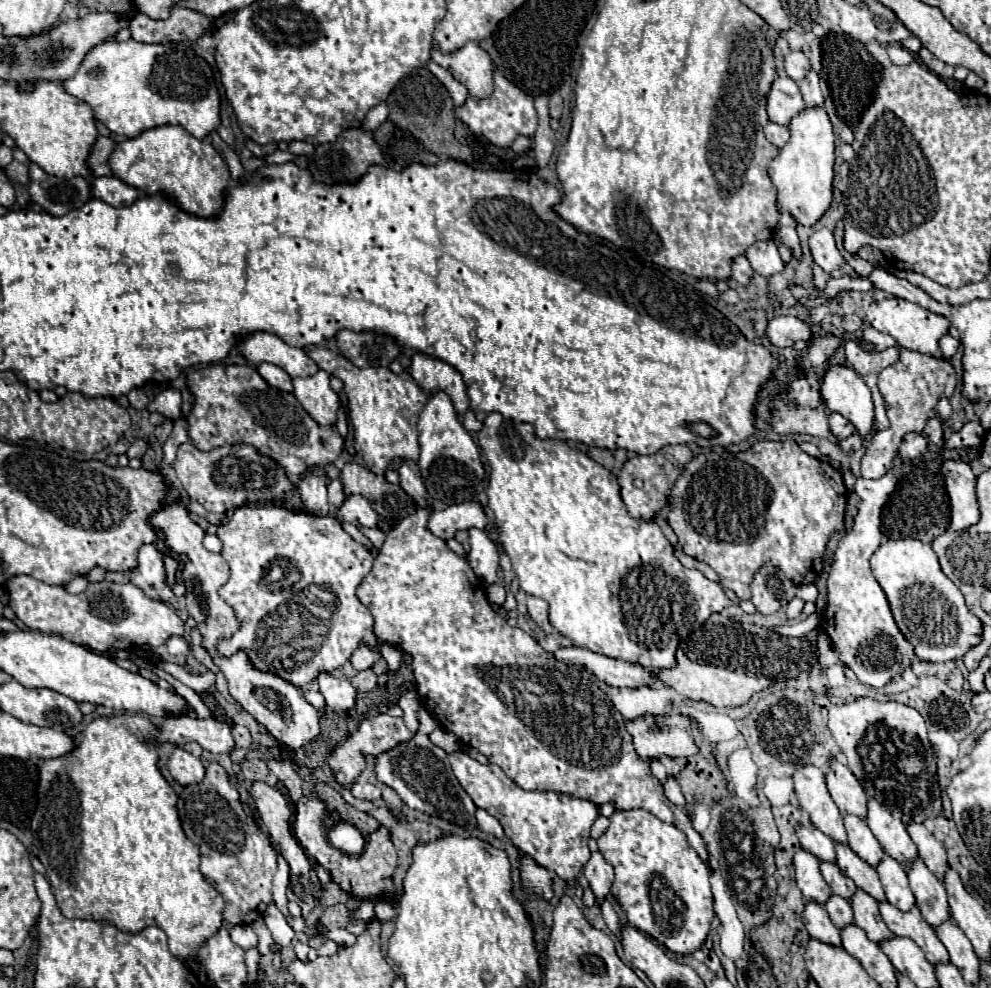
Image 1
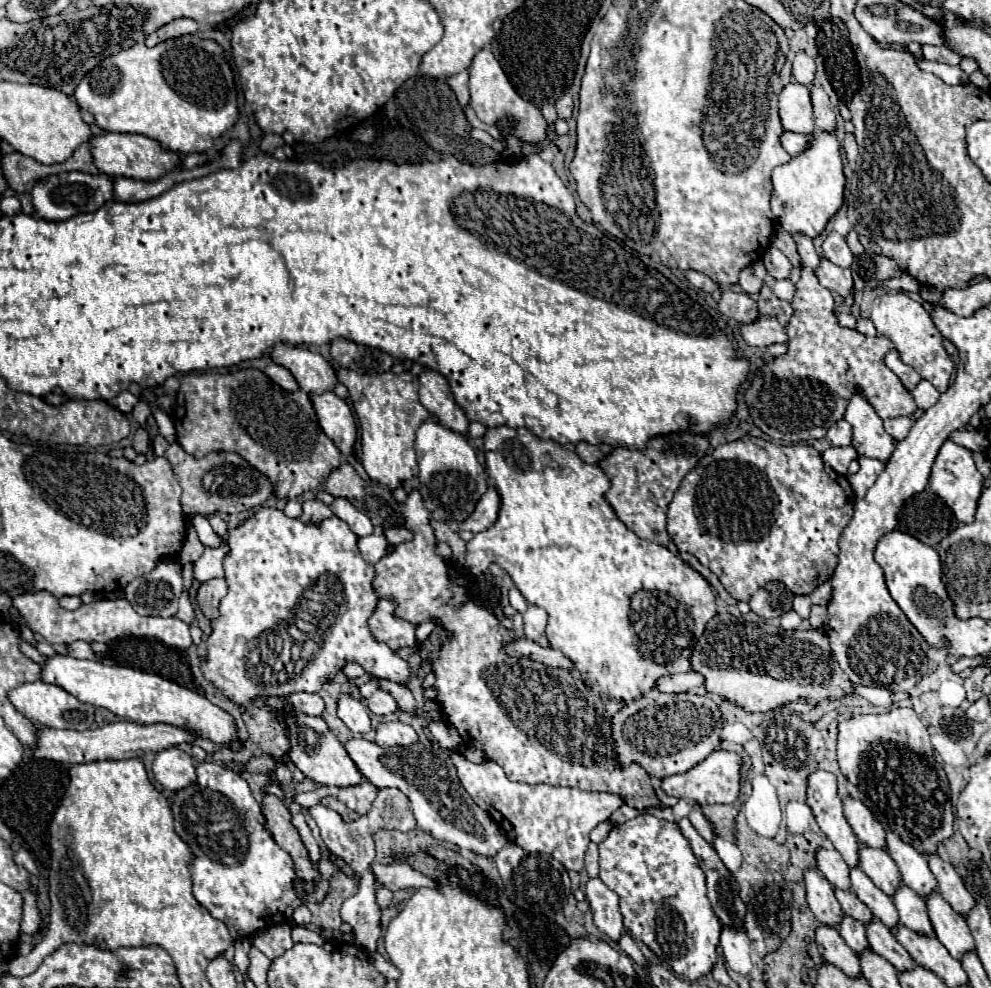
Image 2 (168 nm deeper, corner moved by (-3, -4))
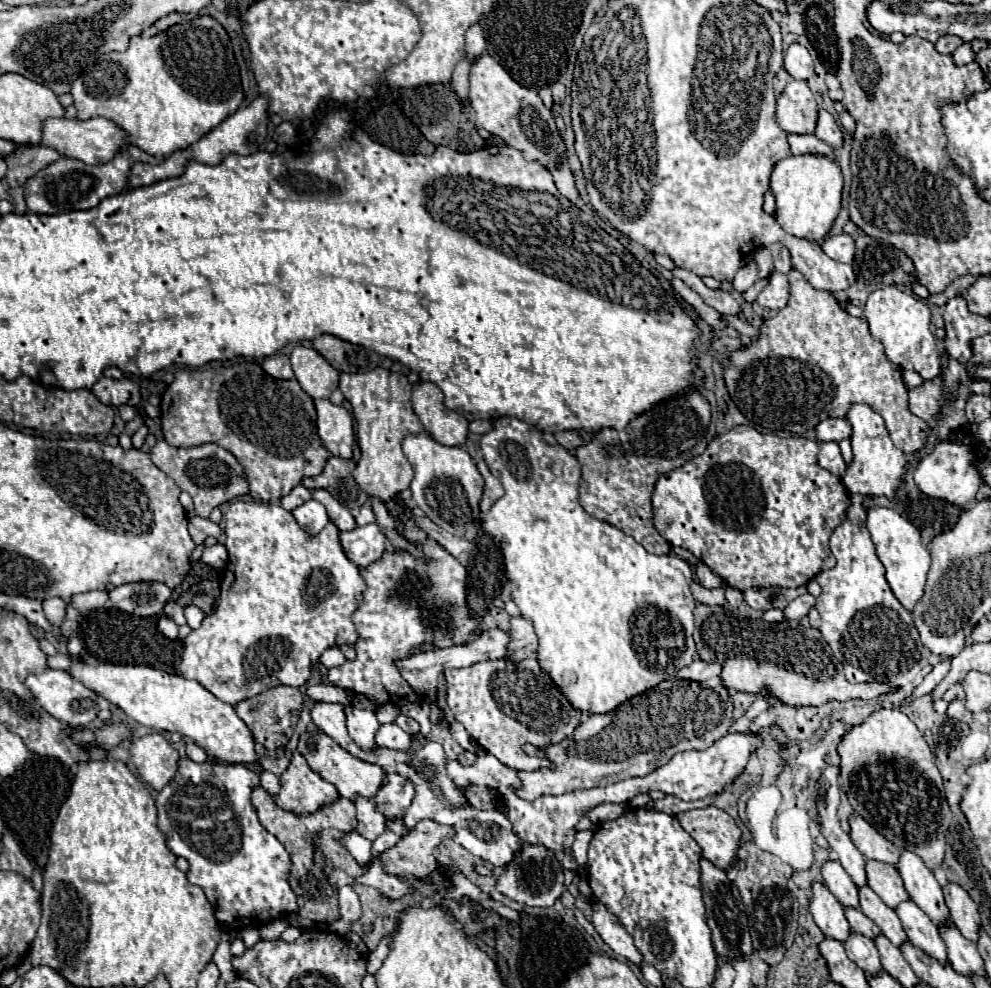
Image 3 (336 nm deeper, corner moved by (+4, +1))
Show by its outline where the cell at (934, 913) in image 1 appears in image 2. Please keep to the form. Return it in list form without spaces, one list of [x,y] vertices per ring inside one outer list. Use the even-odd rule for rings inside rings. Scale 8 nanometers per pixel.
[[[939,893],[929,895],[927,911],[937,939],[947,947],[947,951],[955,959],[961,959],[965,953],[975,951],[975,941],[967,927],[967,921],[961,915],[957,915]]]

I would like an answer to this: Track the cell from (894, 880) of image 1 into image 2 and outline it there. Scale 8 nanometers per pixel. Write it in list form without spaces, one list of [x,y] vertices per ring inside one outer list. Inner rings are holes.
[[[903,885],[895,893],[893,903],[895,903],[897,911],[899,911],[901,925],[905,925],[907,929],[911,929],[911,931],[915,931],[919,935],[933,937],[933,925],[929,921],[925,901],[917,893],[913,893],[907,885]]]

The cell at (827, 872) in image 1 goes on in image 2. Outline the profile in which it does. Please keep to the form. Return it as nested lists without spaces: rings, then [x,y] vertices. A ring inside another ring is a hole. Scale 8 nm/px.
[[[835,889],[835,897],[839,899],[839,903],[841,903],[841,907],[843,907],[845,915],[849,915],[849,917],[853,917],[853,919],[861,921],[863,925],[867,925],[867,923],[873,919],[871,911],[869,911],[869,909],[867,909],[859,899],[857,899],[857,895],[855,895],[855,893]]]

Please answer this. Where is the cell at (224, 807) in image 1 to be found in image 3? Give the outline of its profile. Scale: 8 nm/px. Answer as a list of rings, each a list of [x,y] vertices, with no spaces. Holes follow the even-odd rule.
[[[188,758],[180,760],[178,766],[180,768],[174,780],[170,780],[170,784],[166,784],[156,798],[158,828],[166,836],[168,848],[178,858],[188,860],[188,882],[204,890],[214,908],[216,920],[228,930],[242,930],[246,926],[262,926],[266,922],[296,914],[296,894],[288,884],[288,872],[292,868],[290,856],[286,848],[258,822],[256,810],[250,802],[252,790],[260,784],[258,774],[242,764],[196,764]]]

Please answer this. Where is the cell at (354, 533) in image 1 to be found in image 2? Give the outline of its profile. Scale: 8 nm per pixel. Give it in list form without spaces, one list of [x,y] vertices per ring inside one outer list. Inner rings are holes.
[[[371,533],[369,537],[358,539],[358,548],[367,563],[375,565],[389,549],[389,541],[383,533]]]

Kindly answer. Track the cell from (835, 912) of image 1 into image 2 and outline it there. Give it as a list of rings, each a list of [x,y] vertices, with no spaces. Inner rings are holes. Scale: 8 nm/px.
[[[845,917],[845,919],[841,921],[841,925],[839,925],[839,933],[841,933],[841,937],[845,939],[845,943],[847,943],[857,955],[869,949],[869,941],[867,941],[867,935],[865,935],[865,927],[863,927],[859,921],[855,921],[855,919],[851,919],[851,917]]]

